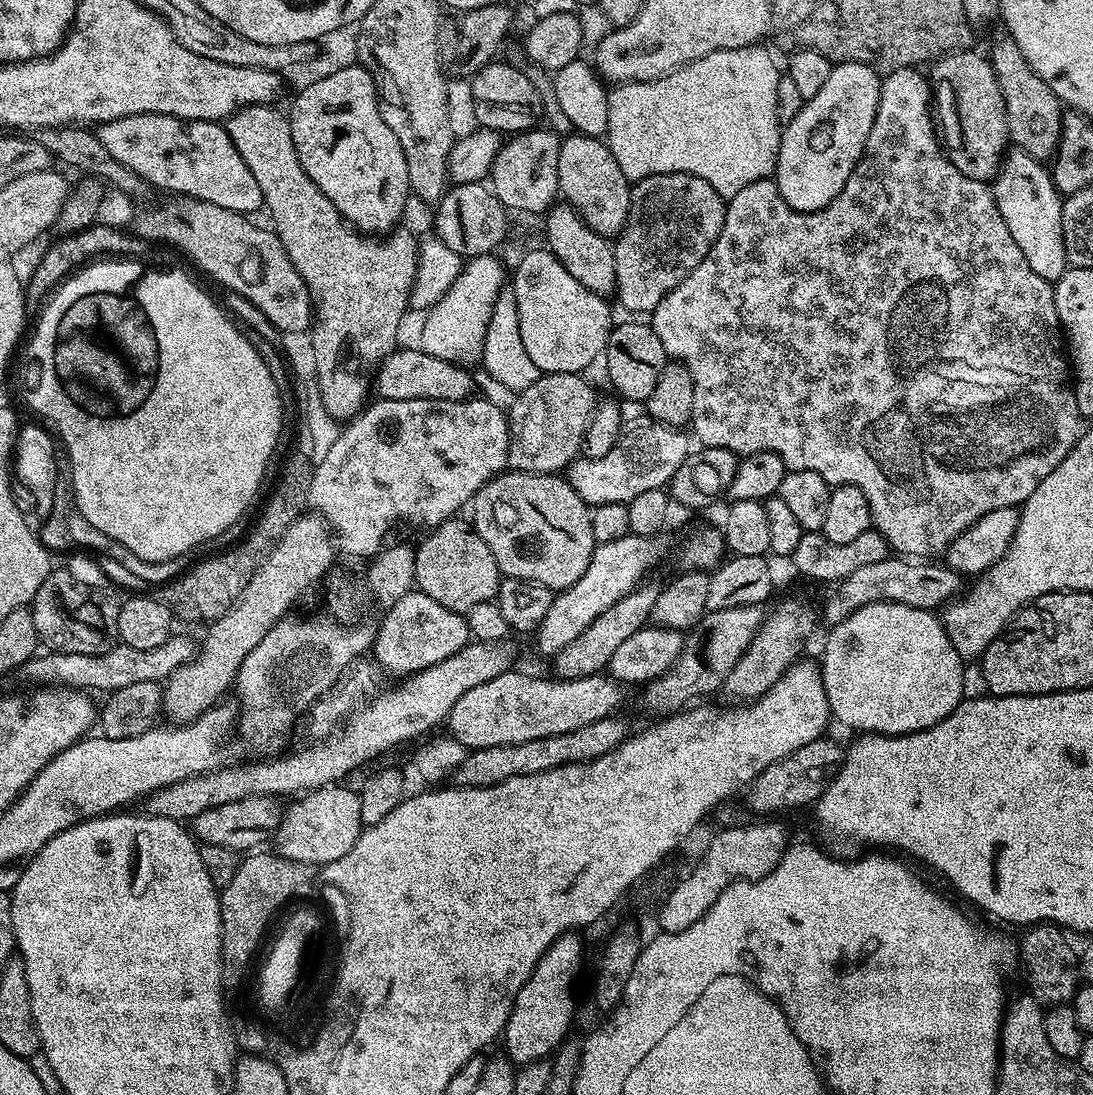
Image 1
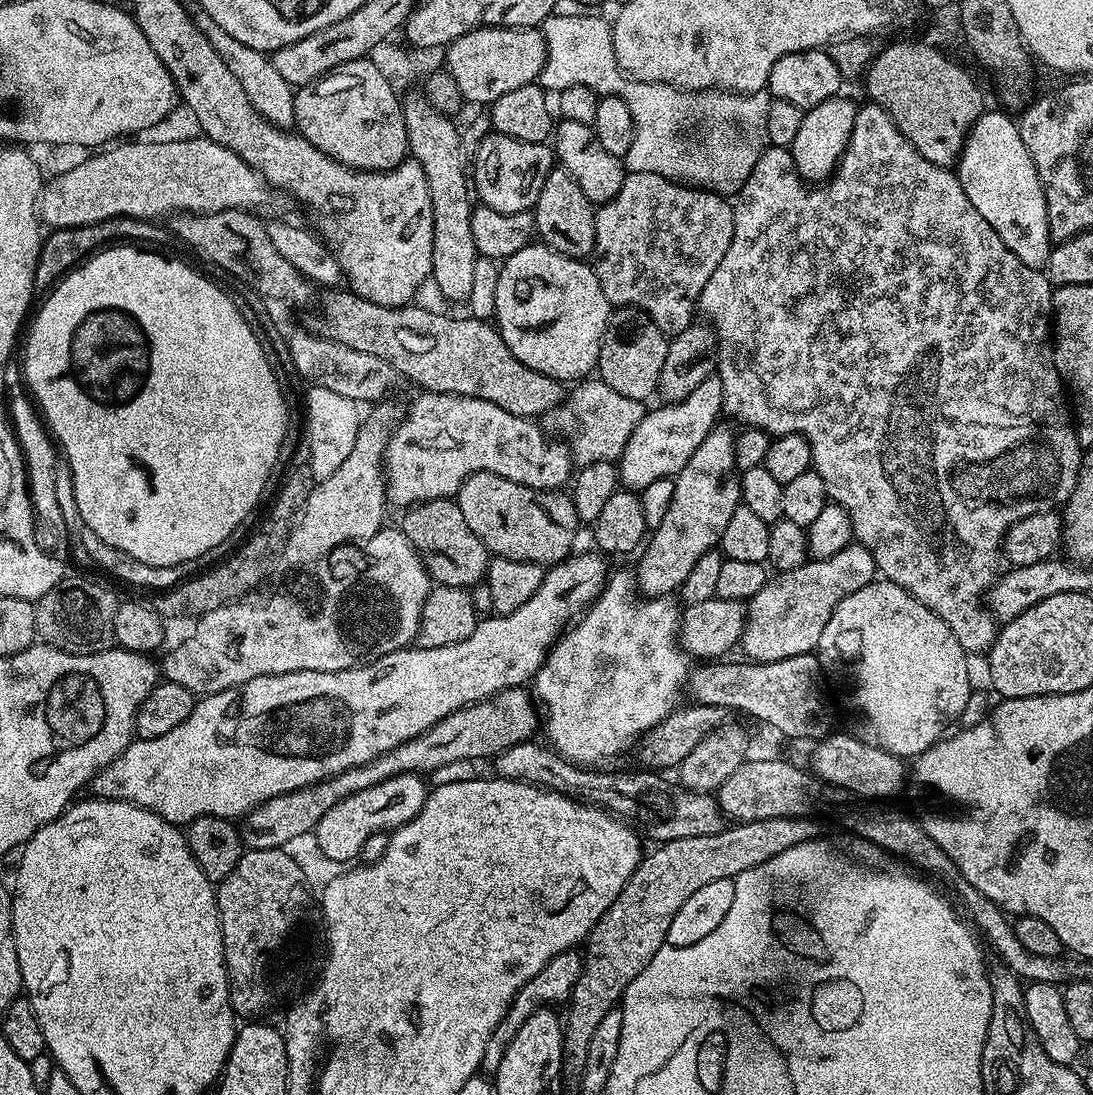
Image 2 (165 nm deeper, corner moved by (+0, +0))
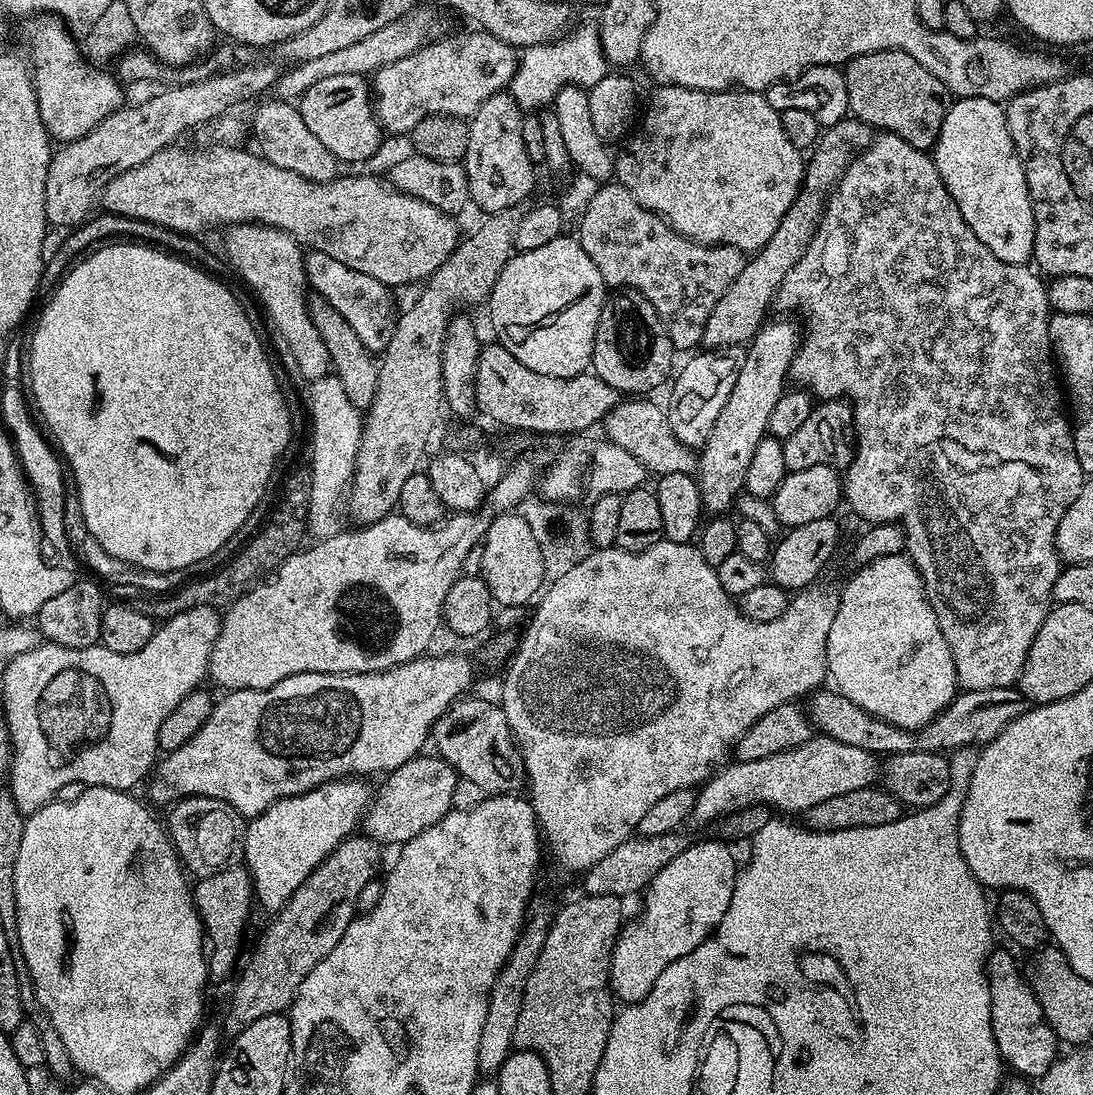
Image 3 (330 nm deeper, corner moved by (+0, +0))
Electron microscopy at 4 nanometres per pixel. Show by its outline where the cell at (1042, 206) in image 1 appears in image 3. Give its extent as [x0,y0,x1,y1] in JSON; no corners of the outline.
[930,96,1034,265]

